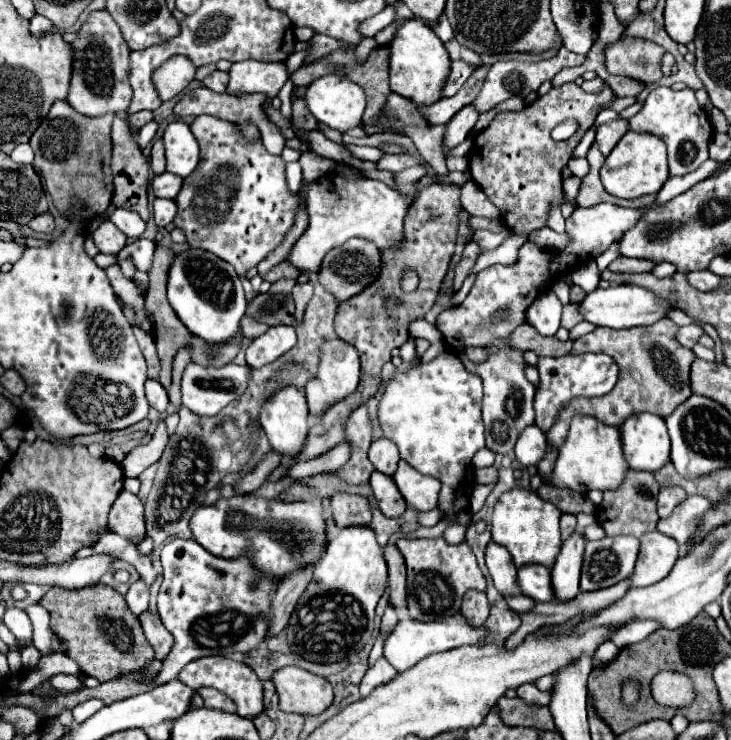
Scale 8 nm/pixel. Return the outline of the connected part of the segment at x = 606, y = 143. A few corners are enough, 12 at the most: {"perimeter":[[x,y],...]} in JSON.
{"perimeter":[[628,120],[606,122],[598,128],[596,144],[604,156],[628,132]]}

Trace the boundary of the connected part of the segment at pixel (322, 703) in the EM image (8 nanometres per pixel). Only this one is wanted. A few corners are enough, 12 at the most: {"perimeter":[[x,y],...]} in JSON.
{"perimeter":[[294,666],[274,674],[280,708],[316,716],[334,700],[326,678]]}

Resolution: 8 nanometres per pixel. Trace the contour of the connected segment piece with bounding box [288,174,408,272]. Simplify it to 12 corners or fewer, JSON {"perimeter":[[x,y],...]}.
{"perimeter":[[322,176],[288,256],[316,272],[350,238],[400,248],[408,202],[378,180]]}

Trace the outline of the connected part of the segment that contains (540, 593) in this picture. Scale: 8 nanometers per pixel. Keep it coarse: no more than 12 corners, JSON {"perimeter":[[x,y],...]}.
{"perimeter":[[518,568],[520,592],[536,602],[554,600],[548,568]]}

